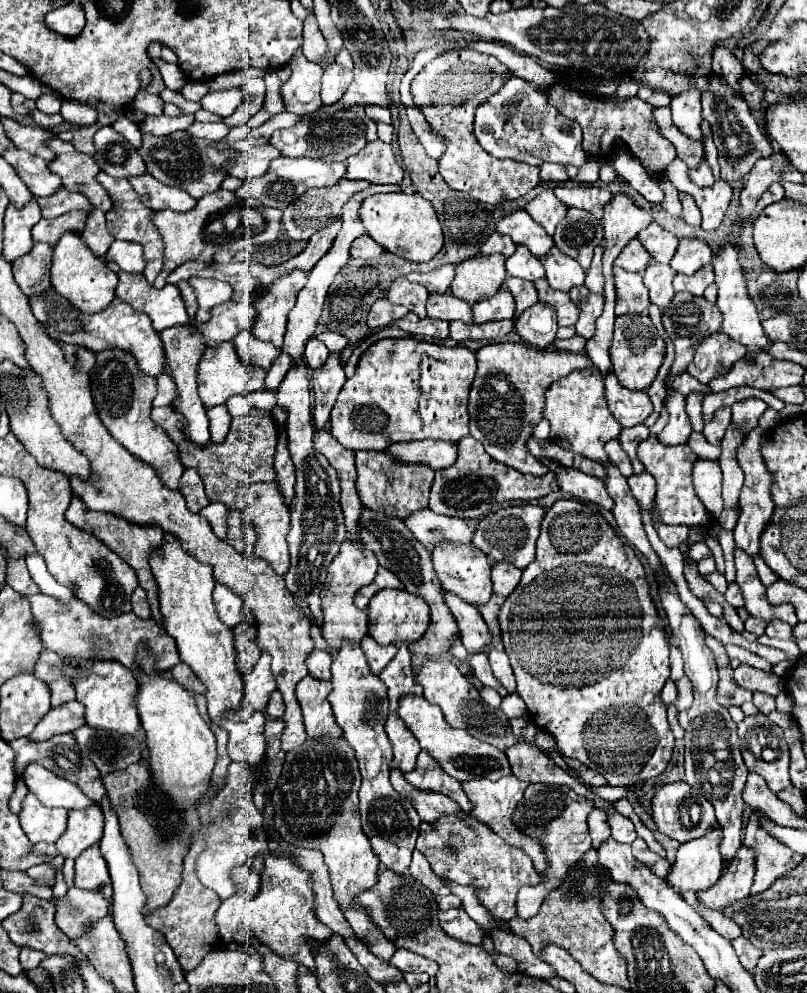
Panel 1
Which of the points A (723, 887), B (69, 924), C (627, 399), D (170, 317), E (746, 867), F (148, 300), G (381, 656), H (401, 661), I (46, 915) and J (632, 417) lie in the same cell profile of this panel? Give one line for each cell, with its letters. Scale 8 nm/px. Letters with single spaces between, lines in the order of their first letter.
A E
B
C J
D F
G
H
I

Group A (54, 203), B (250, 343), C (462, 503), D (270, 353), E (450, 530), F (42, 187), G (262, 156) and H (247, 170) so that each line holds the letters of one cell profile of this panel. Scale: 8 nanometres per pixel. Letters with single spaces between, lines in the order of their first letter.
A
B D
C
E
F
G H

